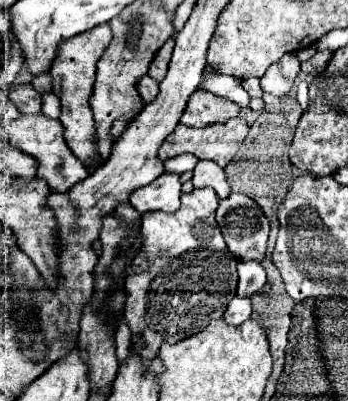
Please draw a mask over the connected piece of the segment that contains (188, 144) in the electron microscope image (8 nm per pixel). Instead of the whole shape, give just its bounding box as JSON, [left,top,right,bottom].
[158,117,248,167]

